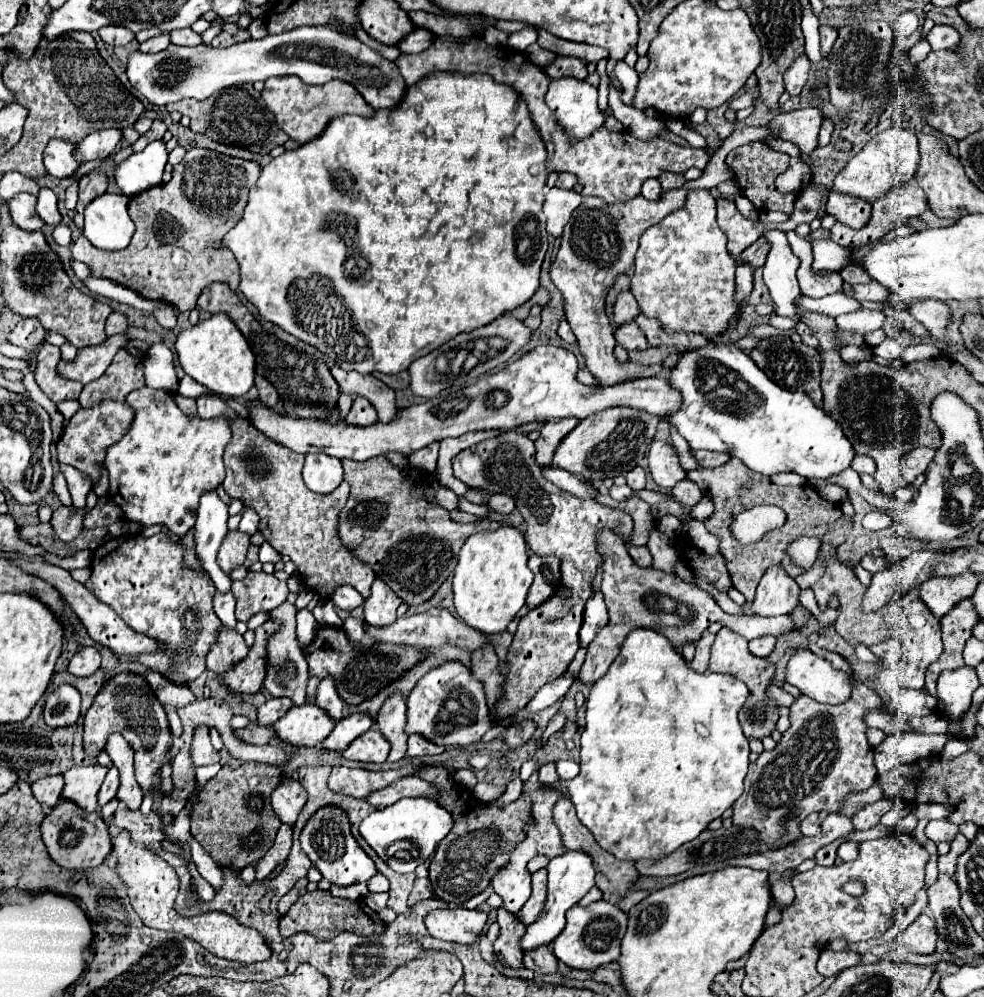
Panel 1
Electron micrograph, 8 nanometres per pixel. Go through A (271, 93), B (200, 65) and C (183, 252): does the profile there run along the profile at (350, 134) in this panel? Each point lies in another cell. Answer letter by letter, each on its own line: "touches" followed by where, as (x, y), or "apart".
A: touches (334, 118)
B: touches (397, 105)
C: touches (233, 227)

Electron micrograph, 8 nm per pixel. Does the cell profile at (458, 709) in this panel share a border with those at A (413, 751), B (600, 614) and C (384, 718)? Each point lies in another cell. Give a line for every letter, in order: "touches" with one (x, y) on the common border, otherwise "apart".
A: touches (428, 740)
B: apart
C: touches (405, 719)

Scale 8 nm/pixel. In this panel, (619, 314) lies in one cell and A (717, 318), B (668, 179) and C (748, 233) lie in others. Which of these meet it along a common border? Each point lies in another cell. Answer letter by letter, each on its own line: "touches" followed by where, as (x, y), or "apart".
A: touches (636, 300)
B: apart
C: apart

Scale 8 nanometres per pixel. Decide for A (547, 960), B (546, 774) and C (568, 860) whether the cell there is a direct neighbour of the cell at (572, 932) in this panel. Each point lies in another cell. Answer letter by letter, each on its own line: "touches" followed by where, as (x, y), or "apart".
A: touches (555, 956)
B: apart
C: touches (565, 923)

